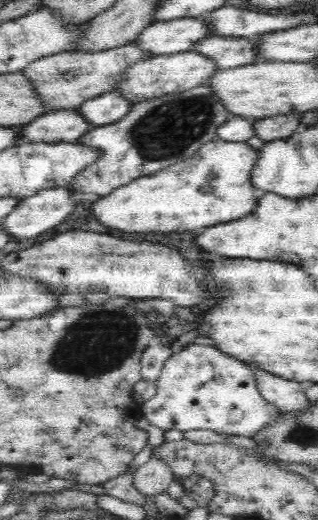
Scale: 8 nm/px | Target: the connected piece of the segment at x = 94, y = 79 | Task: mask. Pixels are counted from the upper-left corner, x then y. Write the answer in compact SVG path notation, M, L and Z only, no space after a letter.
M129 43L103 53L64 53L36 59L27 65L20 74L30 85L34 97L41 104L43 114L76 111L86 101L95 99L110 91L114 85L114 77L132 63L145 58L134 43Z

